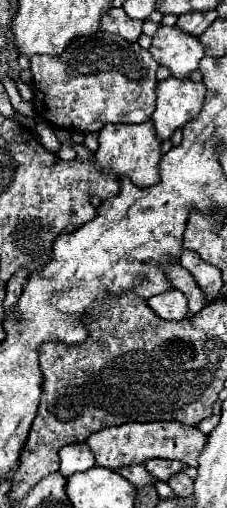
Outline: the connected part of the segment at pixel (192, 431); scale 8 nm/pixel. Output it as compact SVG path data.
M148 422L148 424L122 424L122 426L110 426L96 434L92 434L86 444L96 456L96 464L118 470L128 464L142 464L150 458L168 458L168 460L180 460L186 466L198 466L198 456L206 444L206 434L198 430L198 426L186 426L180 422Z

